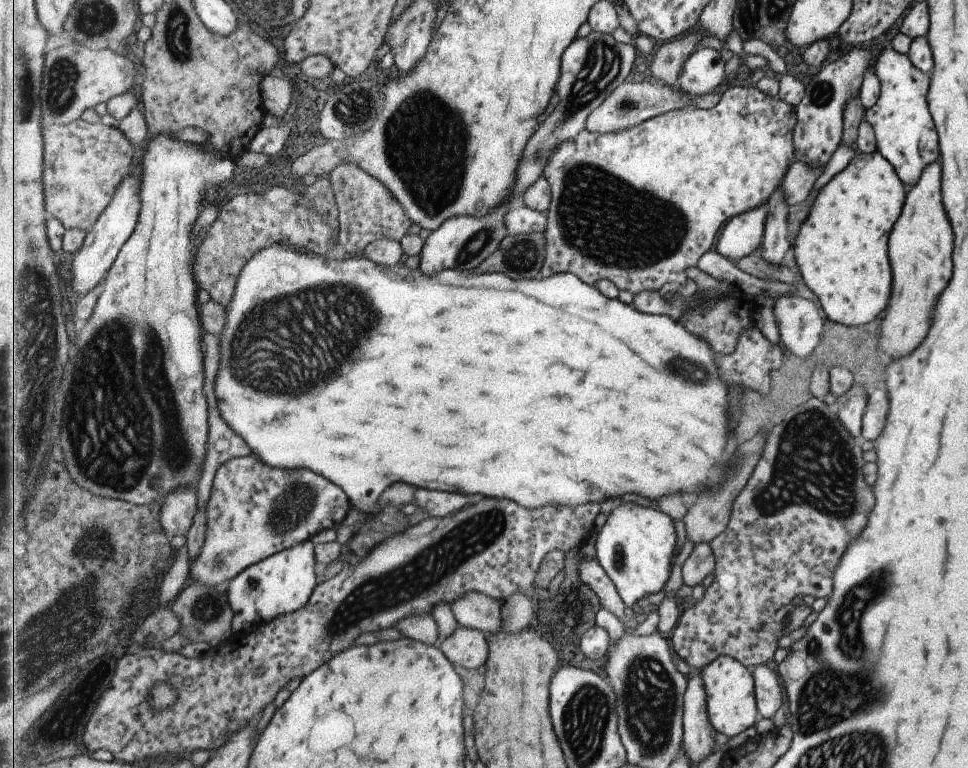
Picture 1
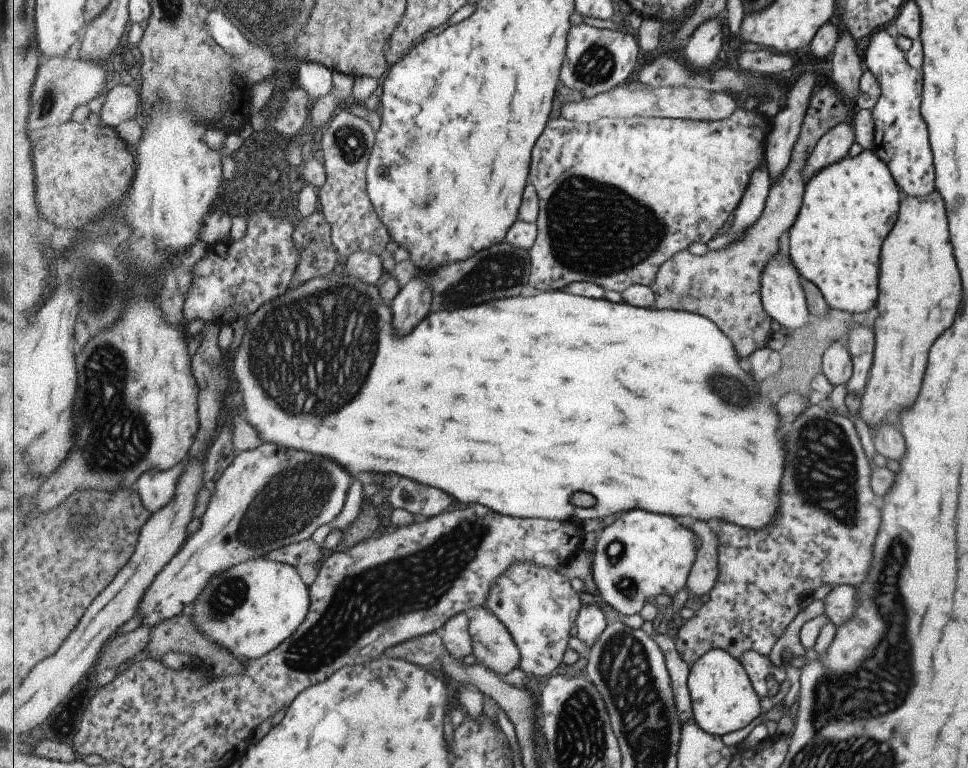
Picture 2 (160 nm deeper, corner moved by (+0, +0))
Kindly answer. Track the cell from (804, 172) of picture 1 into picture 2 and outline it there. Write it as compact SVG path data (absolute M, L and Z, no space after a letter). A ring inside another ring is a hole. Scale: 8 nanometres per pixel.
M841 122L831 127L818 140L817 146L804 165L802 173L804 184L812 174L815 174L815 171L821 170L821 167L845 158L853 142L854 130L847 123Z

